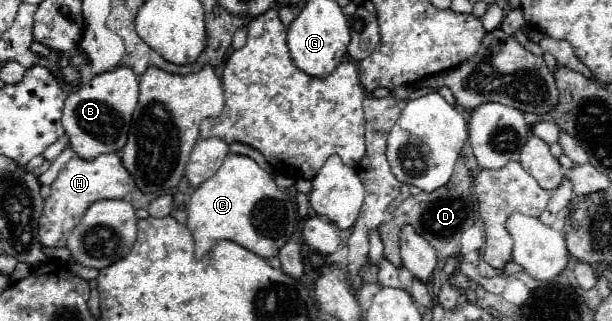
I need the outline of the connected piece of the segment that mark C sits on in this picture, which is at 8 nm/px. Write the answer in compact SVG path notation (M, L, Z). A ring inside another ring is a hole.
M227 154L223 160L221 168L205 180L197 190L191 192L189 202L187 202L187 228L191 230L195 238L195 256L203 258L213 250L213 246L221 240L231 240L251 252L255 252L261 258L273 258L279 254L281 246L291 238L295 232L295 220L297 220L297 210L295 204L291 202L289 194L277 188L275 180L267 170L263 170L255 160L239 154Z

